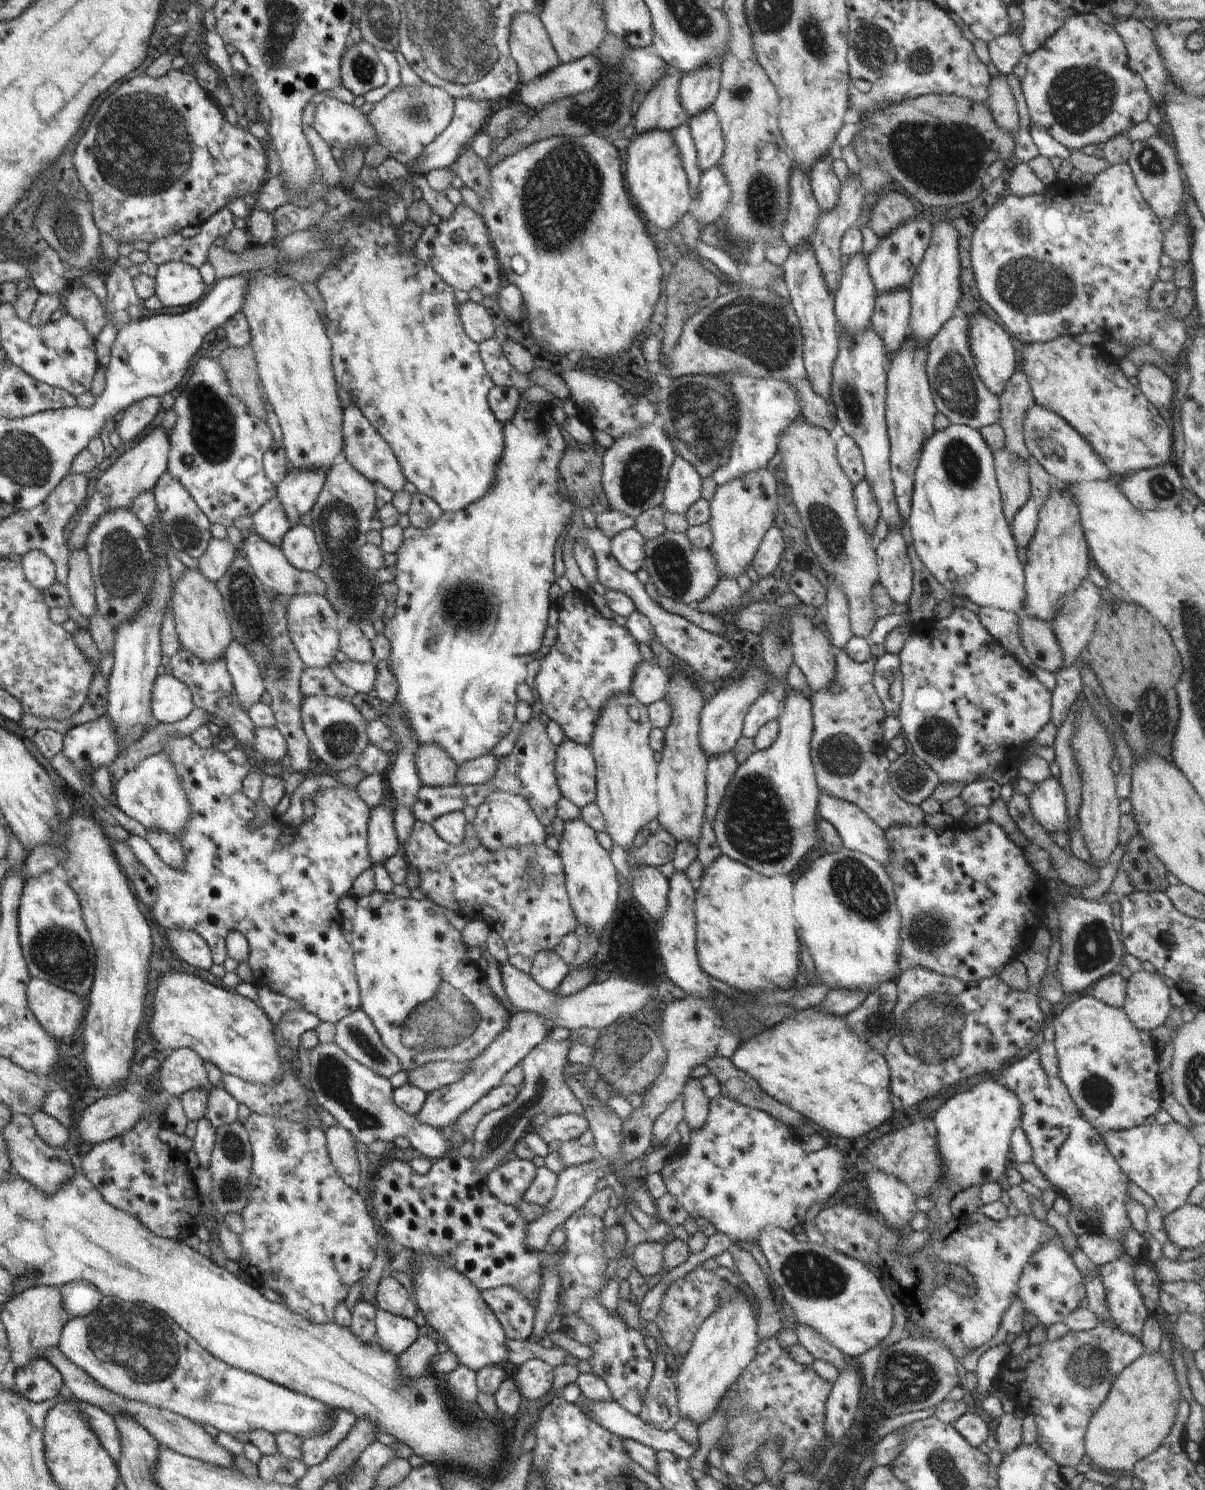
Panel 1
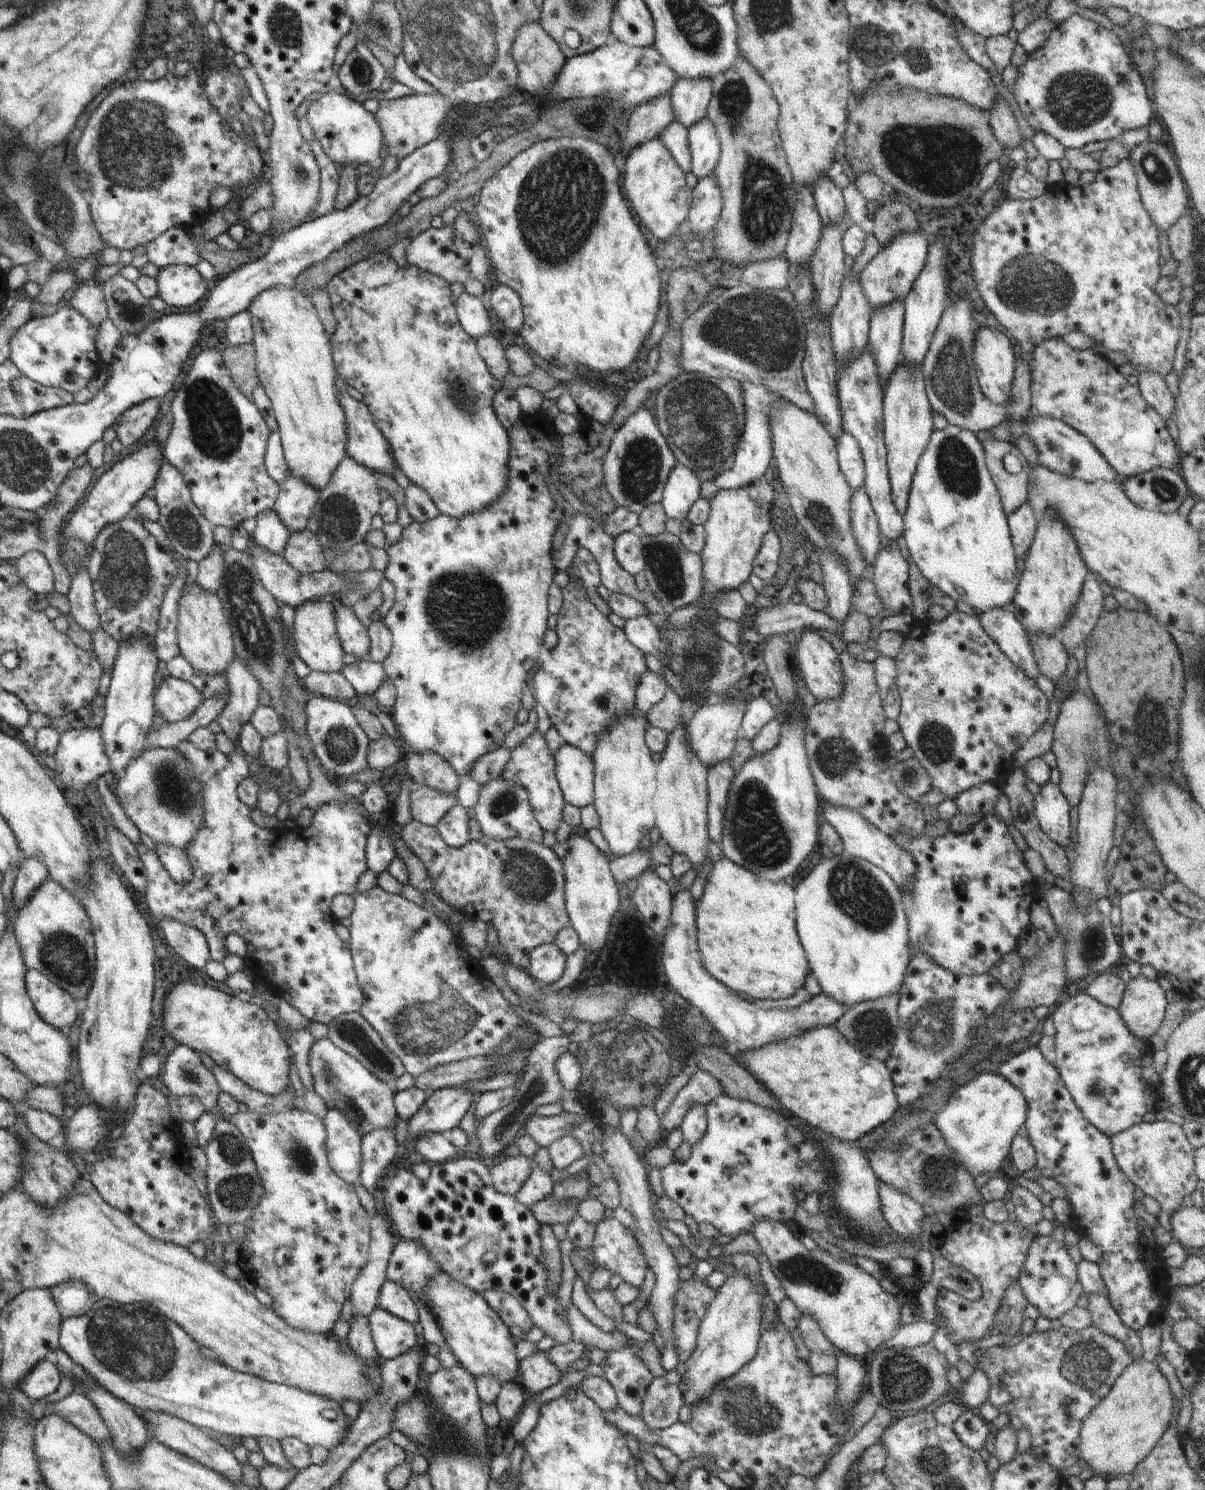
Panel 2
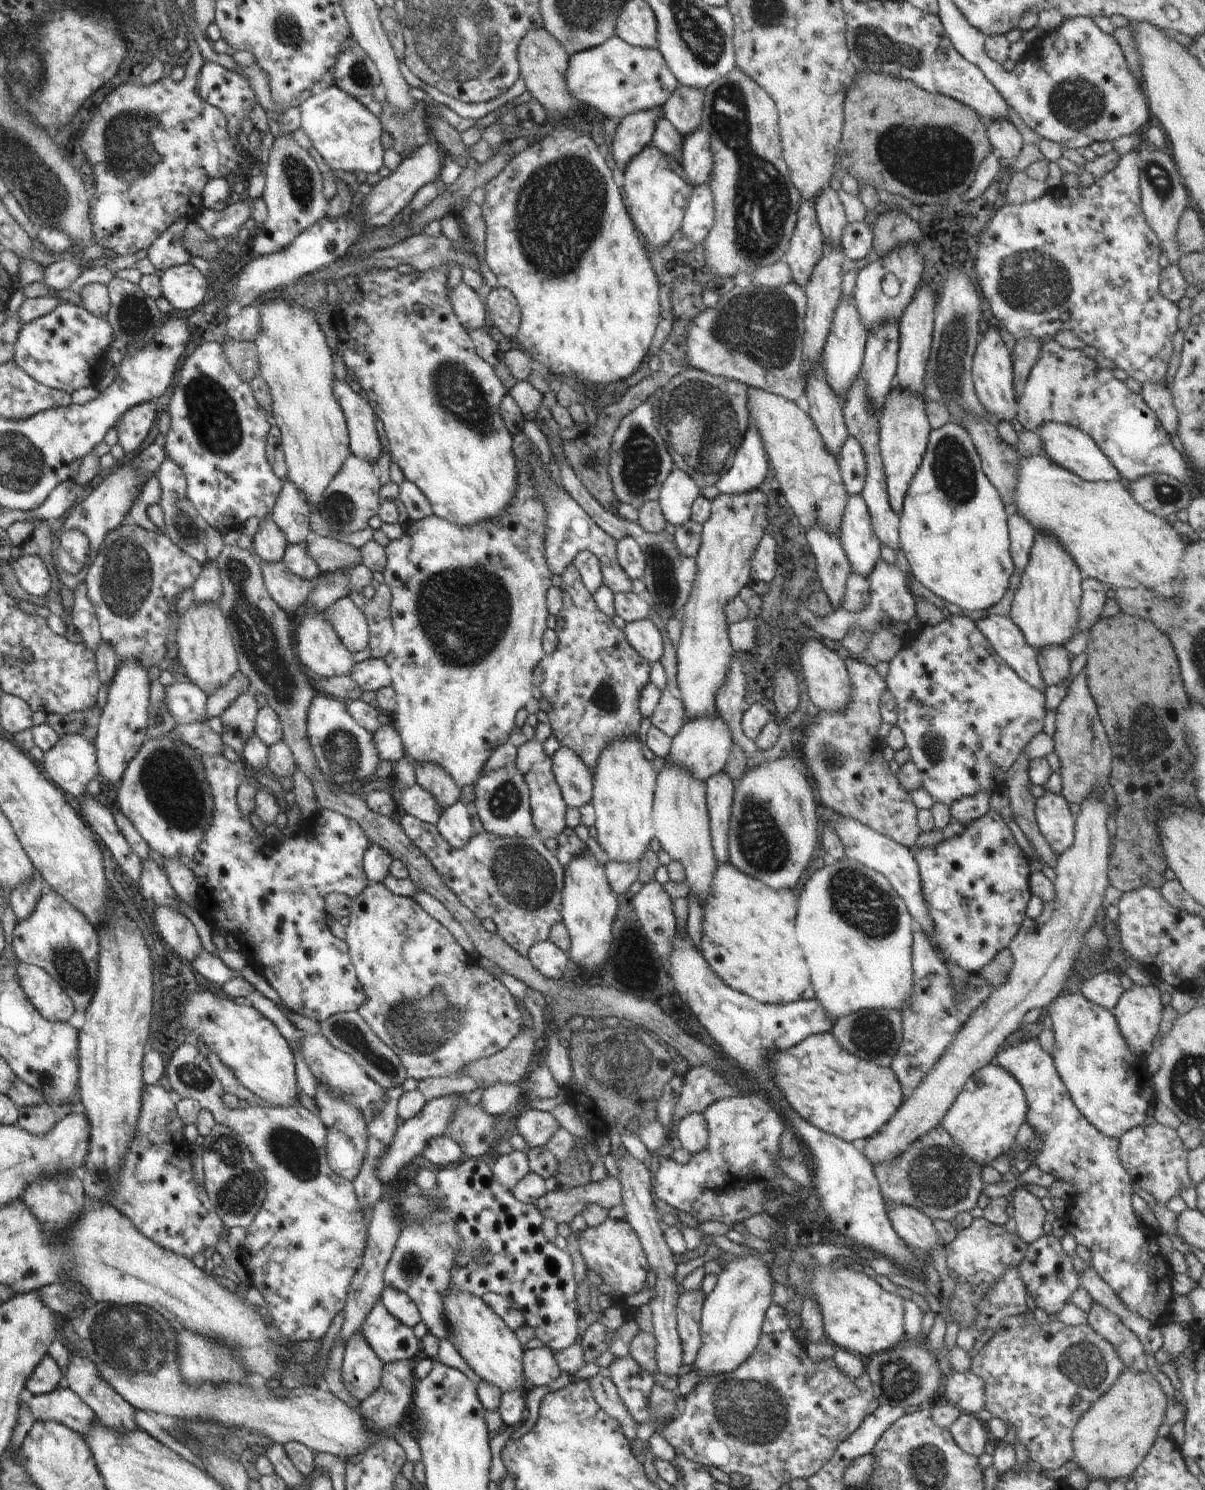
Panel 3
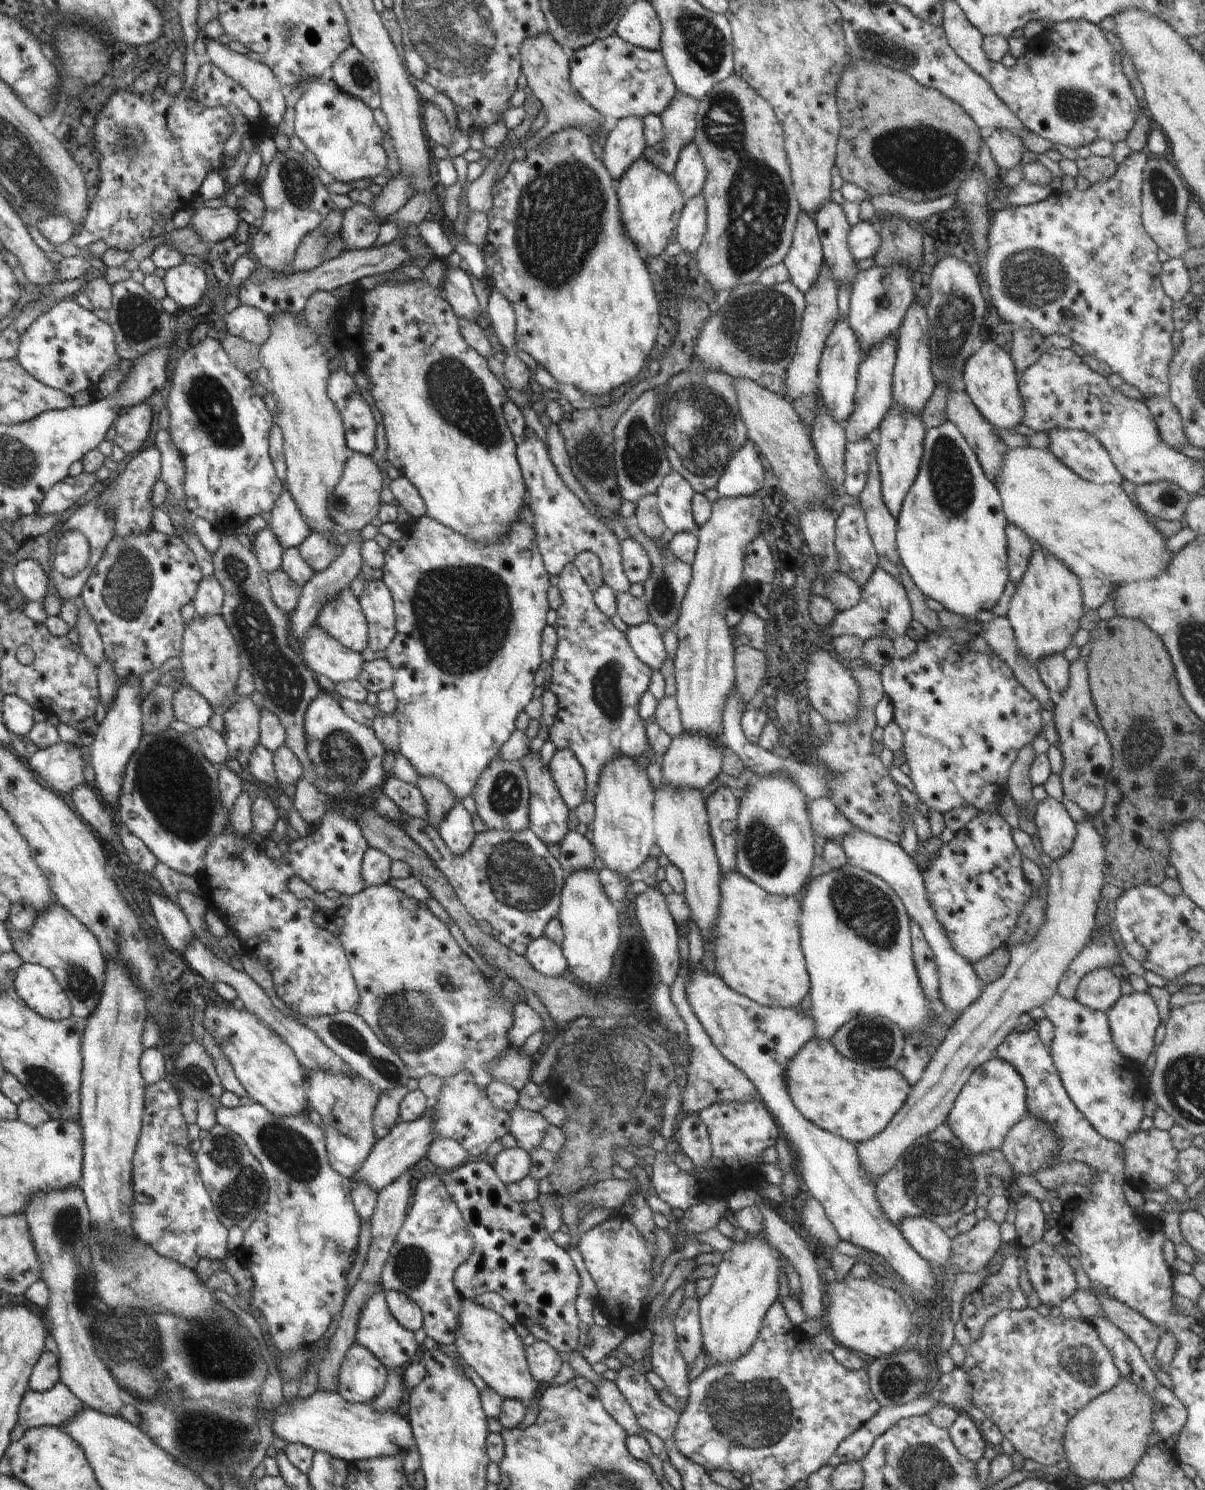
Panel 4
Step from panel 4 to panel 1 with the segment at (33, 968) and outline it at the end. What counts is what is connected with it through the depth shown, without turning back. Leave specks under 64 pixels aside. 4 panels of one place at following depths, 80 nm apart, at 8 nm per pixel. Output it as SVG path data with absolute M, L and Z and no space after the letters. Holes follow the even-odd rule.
M30 978L27 996L32 1014L50 1036L62 1042L78 1034L85 1015L83 1000L78 996L42 978Z

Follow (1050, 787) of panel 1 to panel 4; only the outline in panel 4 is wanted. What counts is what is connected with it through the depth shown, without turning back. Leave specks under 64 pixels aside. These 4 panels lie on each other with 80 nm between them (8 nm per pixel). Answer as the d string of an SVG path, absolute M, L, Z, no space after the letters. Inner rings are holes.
M1052 797L1036 802L1033 821L1040 846L1052 860L1059 859L1073 847L1075 822L1063 803Z

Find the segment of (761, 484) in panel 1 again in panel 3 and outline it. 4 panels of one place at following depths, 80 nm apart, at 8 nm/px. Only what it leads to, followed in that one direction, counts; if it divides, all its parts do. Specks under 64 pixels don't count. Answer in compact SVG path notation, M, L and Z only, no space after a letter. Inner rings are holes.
M758 489L740 494L720 493L715 499L711 500L711 515L702 524L701 541L699 551L695 556L697 564L697 576L694 579L693 587L689 596L689 601L685 604L681 614L682 634L681 639L675 646L677 652L677 683L681 690L682 700L684 701L690 719L697 719L704 715L711 715L715 708L716 690L722 686L726 678L727 670L734 654L728 633L727 618L724 607L728 599L739 595L740 589L746 586L751 580L750 569L752 557L760 539L764 536L767 521L767 496Z

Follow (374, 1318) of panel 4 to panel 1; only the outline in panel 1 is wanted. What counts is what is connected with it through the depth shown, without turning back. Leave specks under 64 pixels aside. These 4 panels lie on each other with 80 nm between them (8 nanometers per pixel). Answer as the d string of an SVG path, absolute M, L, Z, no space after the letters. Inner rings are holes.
M377 1307L375 1328L378 1344L384 1352L400 1356L418 1340L422 1330L413 1322Z

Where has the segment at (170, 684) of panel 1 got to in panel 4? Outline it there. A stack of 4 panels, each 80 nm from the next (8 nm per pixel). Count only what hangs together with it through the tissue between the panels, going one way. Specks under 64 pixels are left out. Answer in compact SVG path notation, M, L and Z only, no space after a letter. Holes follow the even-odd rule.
M188 685L174 691L172 710L178 720L195 729L209 725L214 712L211 704Z

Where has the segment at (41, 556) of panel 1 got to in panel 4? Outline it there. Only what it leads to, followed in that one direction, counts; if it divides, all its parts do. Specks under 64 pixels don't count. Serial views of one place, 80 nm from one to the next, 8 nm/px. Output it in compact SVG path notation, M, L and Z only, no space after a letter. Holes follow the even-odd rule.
M24 559L21 561L14 562L14 582L17 590L26 598L28 601L41 602L46 596L48 589L48 575L43 571L43 568L32 559Z

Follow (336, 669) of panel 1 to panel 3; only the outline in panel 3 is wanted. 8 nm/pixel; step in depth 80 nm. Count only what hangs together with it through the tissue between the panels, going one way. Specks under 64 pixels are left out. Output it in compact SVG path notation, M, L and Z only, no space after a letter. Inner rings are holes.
M366 659L365 661L356 663L354 668L348 675L352 680L355 680L363 692L376 692L384 687L391 686L390 671L384 659Z

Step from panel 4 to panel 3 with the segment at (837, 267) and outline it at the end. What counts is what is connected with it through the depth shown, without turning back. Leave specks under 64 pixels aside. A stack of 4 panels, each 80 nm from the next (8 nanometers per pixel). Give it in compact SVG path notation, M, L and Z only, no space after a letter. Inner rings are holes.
M826 187L812 200L812 205L815 208L825 243L840 247L839 242L849 222L837 192L832 187Z

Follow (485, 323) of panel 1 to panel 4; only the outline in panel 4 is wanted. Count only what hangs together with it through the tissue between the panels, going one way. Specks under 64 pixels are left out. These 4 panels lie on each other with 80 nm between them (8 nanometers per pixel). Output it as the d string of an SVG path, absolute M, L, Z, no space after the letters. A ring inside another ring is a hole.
M449 266L445 272L442 296L453 308L455 315L465 321L478 320L478 299L474 295L469 276L462 269Z

